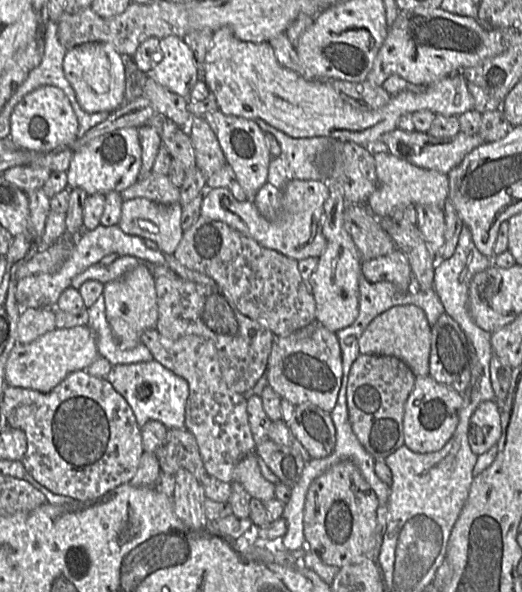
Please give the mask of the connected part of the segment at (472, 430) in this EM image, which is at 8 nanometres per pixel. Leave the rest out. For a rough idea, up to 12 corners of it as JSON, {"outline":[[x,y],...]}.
{"outline":[[494,400],[478,405],[470,418],[468,441],[476,455],[502,435]]}

